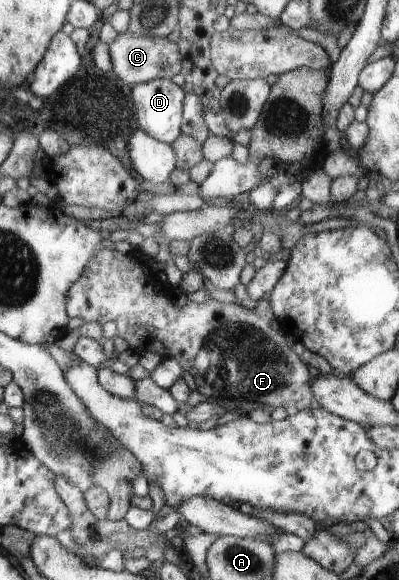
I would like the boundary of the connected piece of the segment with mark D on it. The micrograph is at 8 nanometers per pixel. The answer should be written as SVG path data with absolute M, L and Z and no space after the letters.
M157 78L137 84L132 89L135 109L138 113L138 128L163 143L171 145L175 142L182 135L186 95L184 88L175 85L170 78Z

